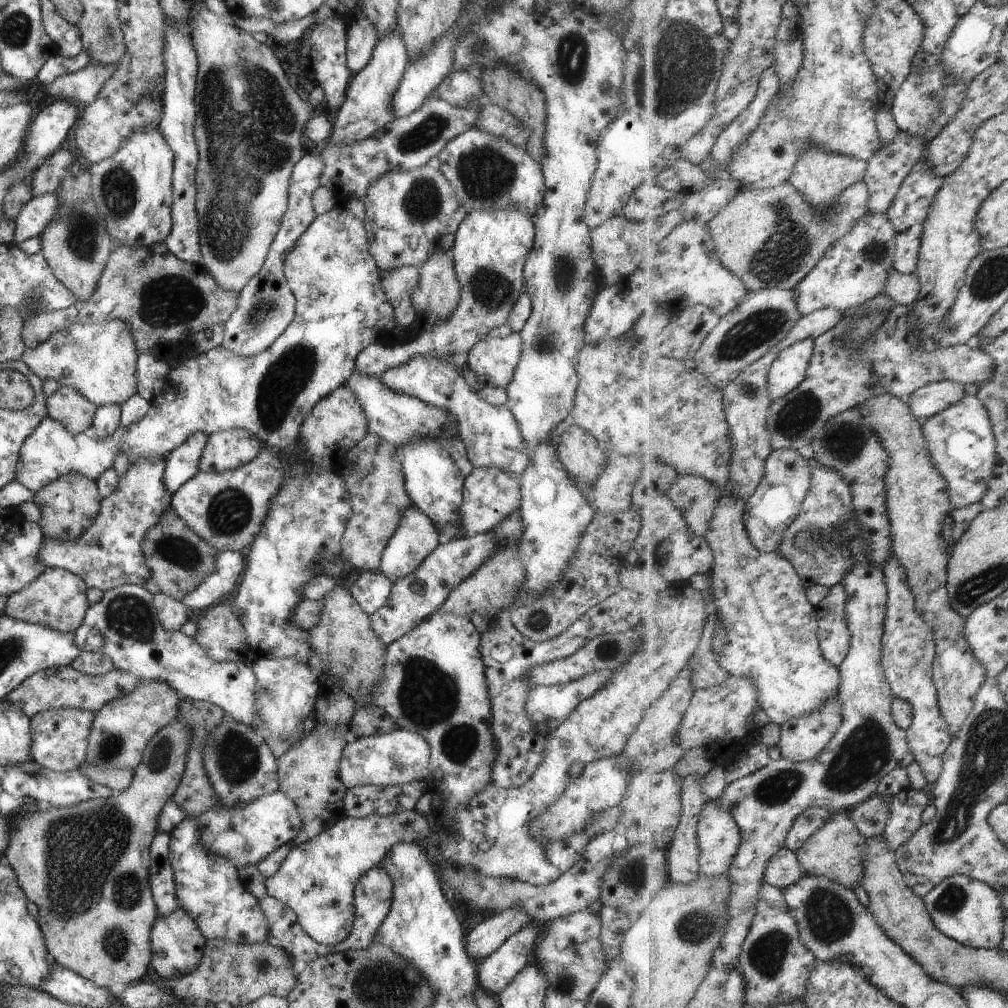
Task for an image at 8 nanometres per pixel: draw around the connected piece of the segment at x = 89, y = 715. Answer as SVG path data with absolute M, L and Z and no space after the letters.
M48 708L30 718L30 758L52 771L77 769L84 762L87 737L94 713L80 708Z

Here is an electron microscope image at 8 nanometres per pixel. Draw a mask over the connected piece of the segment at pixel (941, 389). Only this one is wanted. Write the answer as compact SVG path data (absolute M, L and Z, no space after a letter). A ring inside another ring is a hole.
M939 381L918 388L908 402L911 412L924 421L947 410L965 398L963 385L955 381Z

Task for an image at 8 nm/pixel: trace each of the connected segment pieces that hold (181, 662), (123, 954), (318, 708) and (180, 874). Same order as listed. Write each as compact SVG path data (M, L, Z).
M121 585L102 591L101 600L88 605L81 624L73 634L76 647L81 651L100 652L108 656L115 669L128 672L139 681L160 681L175 690L180 700L191 699L217 705L225 716L231 717L234 721L253 728L258 725L258 709L254 705L256 680L249 666L239 661L214 661L197 642L185 636L180 630L177 632L163 630L152 605L152 594L142 586Z
M176 716L147 741L127 788L107 798L19 813L10 826L3 861L14 870L26 900L37 907L36 923L44 938L48 960L101 988L137 981L149 966L150 928L158 914L148 883L148 848L157 833L159 811L175 792L184 773L190 738L188 726Z
M327 674L318 675L318 687L313 710L314 727L276 758L278 789L295 803L300 827L295 838L279 845L256 864L259 874L265 879L277 872L281 861L295 845L309 840L345 816L342 796L346 788L338 775L338 762L349 739L348 722L356 704L352 694L344 691L341 684L333 682Z
M186 816L171 832L169 860L174 874L177 903L197 925L205 939L227 939L234 943L254 943L268 938L268 922L261 912L259 901L243 886L236 868L222 856L209 855L198 843L200 829L195 819Z

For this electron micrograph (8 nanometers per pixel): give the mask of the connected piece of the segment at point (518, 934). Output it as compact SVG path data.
M529 920L519 930L508 936L491 954L480 963L476 978L489 996L501 992L503 987L527 964L527 954L544 924Z

